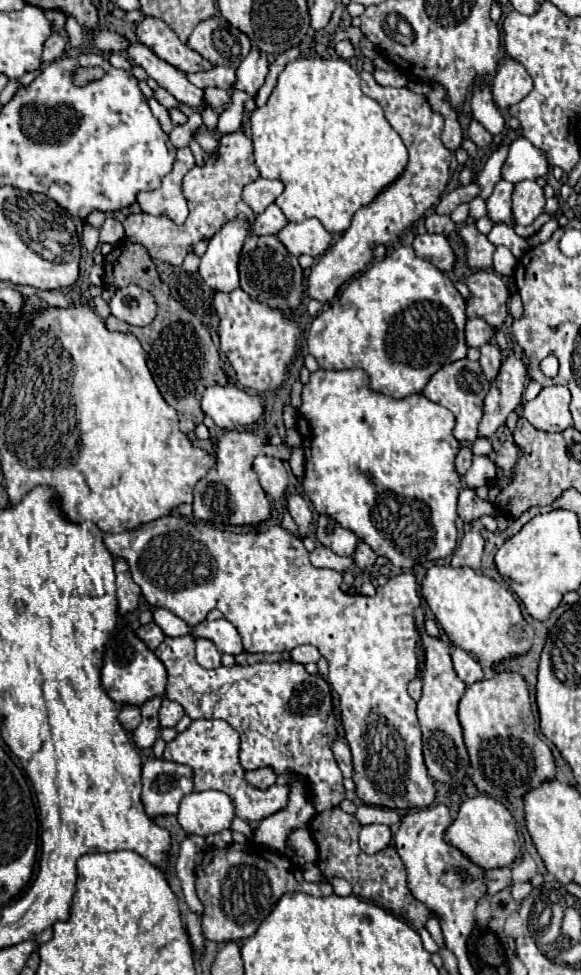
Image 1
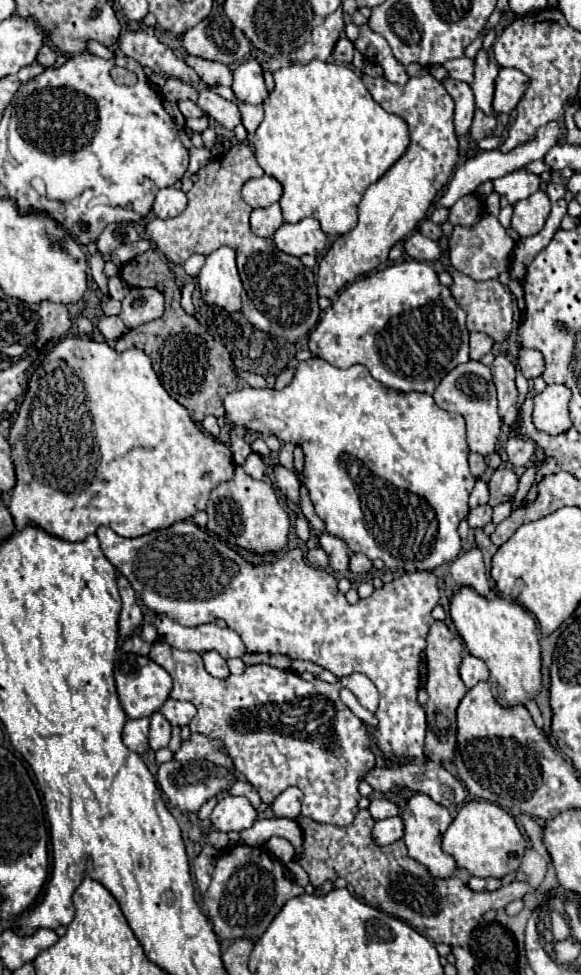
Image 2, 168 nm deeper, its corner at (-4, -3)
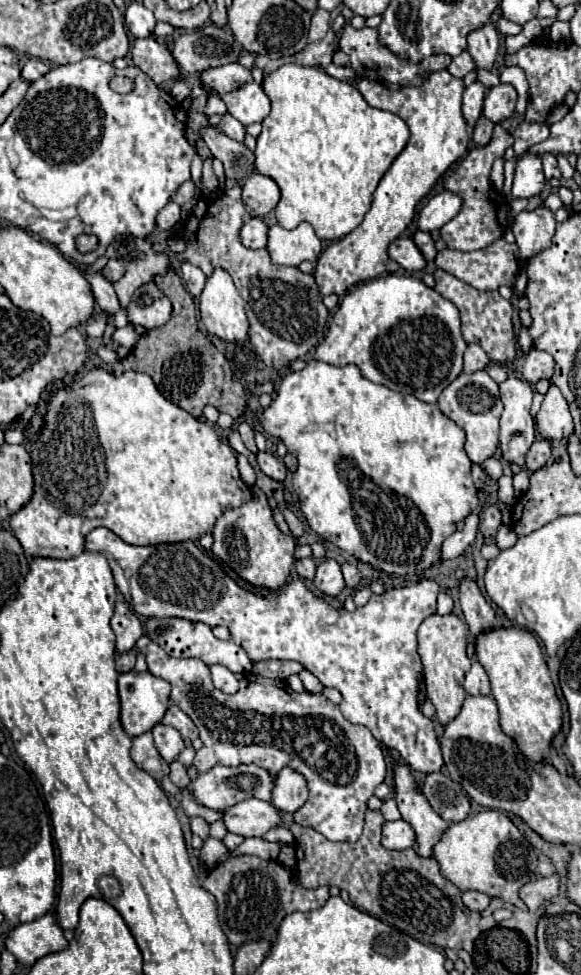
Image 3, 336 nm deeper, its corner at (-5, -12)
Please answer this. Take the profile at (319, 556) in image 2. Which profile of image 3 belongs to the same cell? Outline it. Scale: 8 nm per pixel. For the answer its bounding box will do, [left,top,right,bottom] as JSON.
[296,557,316,579]

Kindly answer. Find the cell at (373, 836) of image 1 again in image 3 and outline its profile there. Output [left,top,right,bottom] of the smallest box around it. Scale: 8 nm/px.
[382,821,414,849]

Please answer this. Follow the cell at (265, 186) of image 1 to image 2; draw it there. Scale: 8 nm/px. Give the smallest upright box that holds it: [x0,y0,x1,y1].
[243,174,283,208]

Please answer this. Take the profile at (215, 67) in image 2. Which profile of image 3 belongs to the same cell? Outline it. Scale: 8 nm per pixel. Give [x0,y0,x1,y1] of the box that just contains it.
[198,63,252,95]

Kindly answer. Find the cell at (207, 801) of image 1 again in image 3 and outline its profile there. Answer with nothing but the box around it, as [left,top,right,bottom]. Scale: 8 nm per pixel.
[222,799,280,837]

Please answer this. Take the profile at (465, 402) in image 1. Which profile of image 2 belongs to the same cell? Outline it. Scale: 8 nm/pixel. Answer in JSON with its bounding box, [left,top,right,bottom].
[433,360,501,456]

